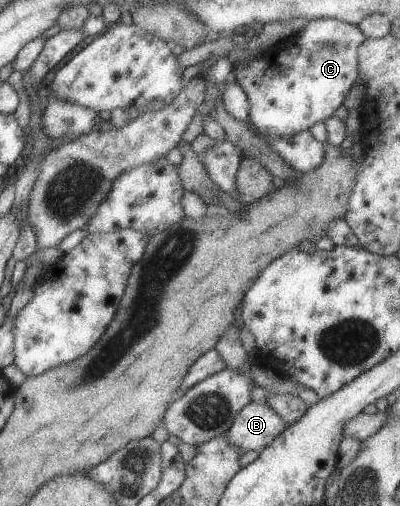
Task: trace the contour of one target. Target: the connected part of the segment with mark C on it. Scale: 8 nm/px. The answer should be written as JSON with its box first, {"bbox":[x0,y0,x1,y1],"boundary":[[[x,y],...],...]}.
{"bbox":[233,18,365,140],"boundary":[[[315,18],[307,21],[304,27],[301,27],[293,37],[285,39],[285,41],[279,41],[275,43],[273,47],[262,50],[257,58],[251,59],[251,63],[247,66],[240,66],[237,68],[233,67],[233,75],[235,75],[235,81],[240,86],[240,89],[245,93],[247,97],[247,102],[249,105],[248,110],[248,124],[254,128],[254,132],[258,132],[260,135],[265,135],[269,137],[269,140],[275,139],[287,139],[303,129],[309,129],[317,121],[324,121],[325,118],[332,115],[333,111],[337,109],[345,99],[347,93],[351,89],[351,85],[356,83],[355,80],[357,77],[357,47],[365,41],[363,33],[357,27],[357,24],[350,24],[341,20],[336,20],[333,18]]]}

